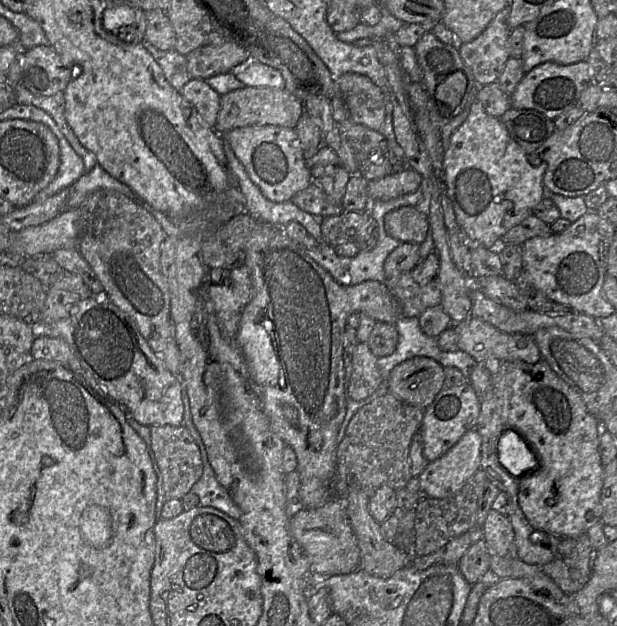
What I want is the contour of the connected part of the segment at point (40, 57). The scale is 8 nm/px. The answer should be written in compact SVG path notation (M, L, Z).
M39 45L24 50L21 84L33 95L53 96L63 92L71 78L72 69L64 67L51 46Z

